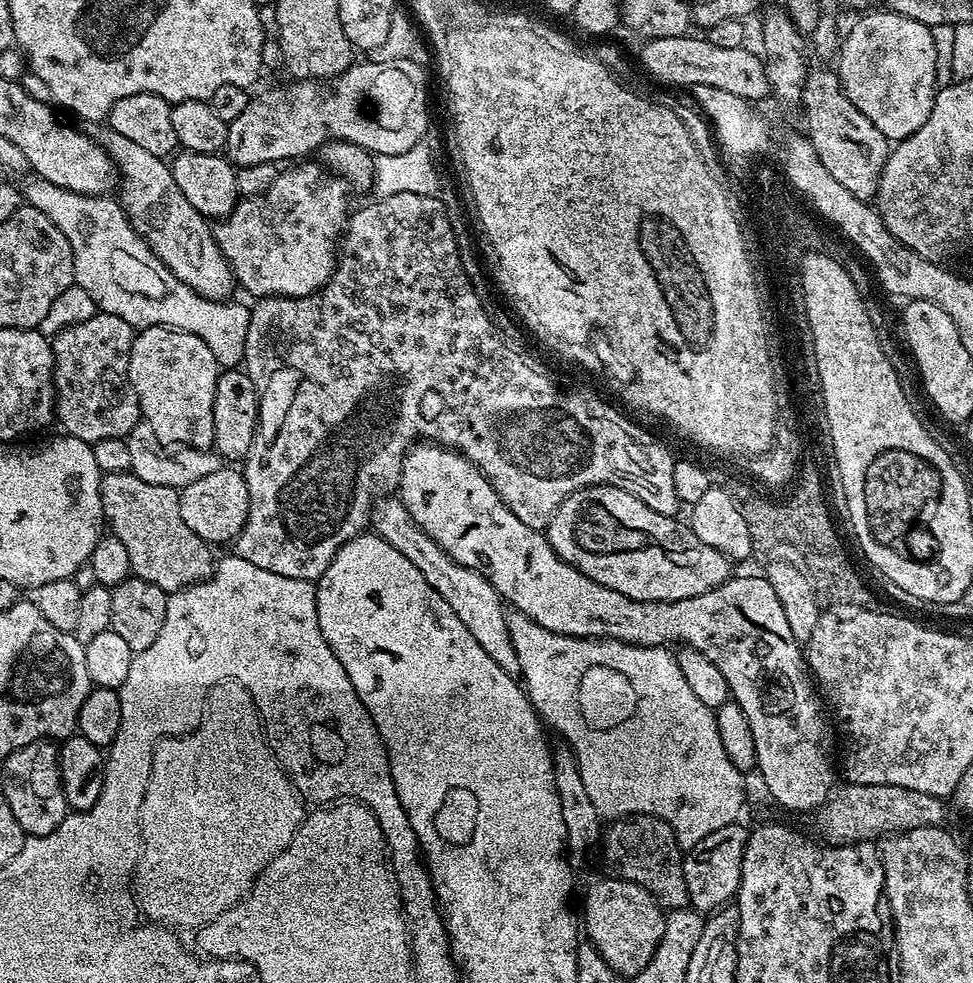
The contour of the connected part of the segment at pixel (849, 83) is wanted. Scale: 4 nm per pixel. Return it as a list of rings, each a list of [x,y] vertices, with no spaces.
[[[876,11],[861,15],[864,17],[843,37],[838,55],[840,85],[846,98],[882,130],[887,140],[899,142],[930,118],[934,106],[938,89],[933,29],[897,12]]]

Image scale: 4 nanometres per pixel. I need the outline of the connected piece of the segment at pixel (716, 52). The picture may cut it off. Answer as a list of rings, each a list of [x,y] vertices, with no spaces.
[[[695,34],[674,38],[648,38],[643,41],[640,64],[661,85],[685,84],[691,86],[714,86],[714,90],[726,90],[726,94],[738,94],[738,98],[749,102],[764,100],[770,96],[770,87],[764,61],[748,46],[734,50],[722,50],[706,38],[700,40]]]

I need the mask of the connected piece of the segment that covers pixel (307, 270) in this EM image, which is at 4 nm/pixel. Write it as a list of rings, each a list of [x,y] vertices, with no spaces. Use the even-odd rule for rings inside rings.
[[[296,162],[285,167],[288,168],[285,172],[284,169],[277,171],[274,182],[270,182],[265,192],[241,199],[234,206],[232,213],[217,223],[220,225],[215,225],[214,235],[218,242],[218,250],[222,250],[235,283],[239,287],[241,284],[252,298],[309,296],[311,292],[322,288],[332,277],[332,271],[336,269],[338,245],[350,215],[350,207],[348,208],[350,189],[342,176],[328,173],[319,163],[318,165],[304,163],[308,162]]]

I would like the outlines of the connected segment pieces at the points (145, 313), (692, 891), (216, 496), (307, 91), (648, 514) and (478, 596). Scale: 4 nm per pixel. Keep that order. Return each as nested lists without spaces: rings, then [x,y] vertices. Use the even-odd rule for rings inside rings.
[[[31,179],[22,184],[25,205],[42,210],[42,214],[46,214],[46,218],[50,218],[50,222],[54,222],[54,226],[58,226],[62,234],[66,234],[66,242],[70,242],[70,250],[74,254],[75,287],[86,290],[86,294],[94,298],[99,311],[109,312],[130,322],[136,330],[160,324],[164,328],[176,328],[180,332],[194,334],[202,338],[202,342],[206,342],[210,350],[214,350],[214,358],[221,369],[237,367],[243,361],[246,330],[250,326],[250,308],[247,303],[232,304],[231,299],[211,300],[186,286],[186,282],[176,278],[168,267],[161,264],[148,243],[132,229],[128,216],[113,197],[111,200],[103,194],[87,196],[74,190],[66,190],[62,186],[54,186],[54,182]]]
[[[737,822],[706,834],[698,846],[684,852],[684,881],[688,891],[688,902],[701,914],[711,914],[733,903],[736,892],[740,889],[742,878],[742,858],[746,850],[749,829]]]
[[[221,466],[214,474],[206,474],[206,478],[198,478],[198,482],[190,482],[179,489],[182,518],[198,538],[202,538],[209,546],[235,541],[237,534],[248,517],[250,494],[244,481],[244,473],[236,466]]]
[[[372,58],[369,64],[353,63],[342,75],[335,77],[331,82],[323,80],[297,80],[289,83],[289,88],[268,88],[265,92],[260,92],[249,99],[246,110],[242,110],[242,115],[234,118],[234,122],[228,126],[228,137],[224,143],[226,155],[232,161],[236,168],[245,168],[246,166],[256,166],[258,162],[270,162],[276,164],[280,160],[288,160],[284,162],[292,162],[297,158],[304,158],[307,152],[321,149],[325,142],[329,140],[345,140],[351,144],[357,144],[360,148],[365,148],[367,152],[376,156],[393,156],[394,154],[406,154],[406,150],[410,150],[416,144],[421,143],[425,139],[424,135],[428,132],[428,76],[415,64],[415,59],[407,60],[381,60]]]
[[[609,484],[590,486],[570,494],[570,498],[566,498],[550,518],[546,535],[558,558],[586,574],[586,578],[610,590],[618,590],[618,594],[626,594],[626,598],[642,602],[694,598],[724,584],[734,572],[728,557],[714,550],[714,546],[706,546],[706,542],[702,542],[685,521],[683,524],[676,516],[658,514],[658,510],[650,510],[642,498]]]
[[[399,498],[385,499],[375,509],[374,528],[386,542],[390,542],[390,546],[394,546],[394,550],[398,550],[398,554],[410,558],[410,562],[414,562],[414,566],[422,570],[422,578],[426,578],[426,582],[430,582],[430,586],[434,586],[434,590],[442,594],[445,602],[450,602],[450,607],[466,625],[466,630],[470,630],[470,634],[478,638],[478,646],[482,646],[482,650],[486,650],[486,654],[490,654],[490,658],[494,658],[494,662],[498,662],[498,666],[502,666],[506,674],[516,676],[520,667],[518,654],[514,654],[514,642],[510,642],[506,606],[483,571],[462,566],[454,558],[450,558],[450,554],[446,554],[446,550],[442,550],[442,546],[438,546],[438,542],[434,542],[434,538],[430,538],[430,534],[426,534],[426,530],[422,530],[422,526],[418,526],[414,518],[410,518],[410,510],[406,510]]]

